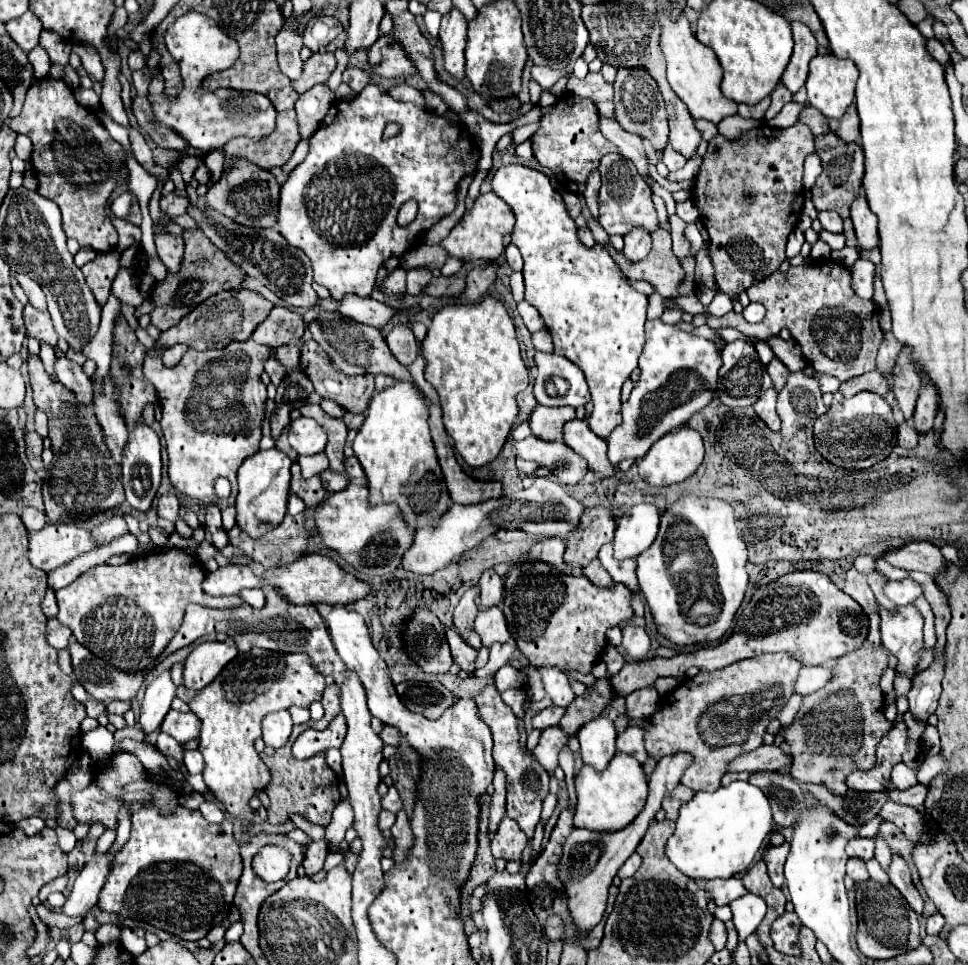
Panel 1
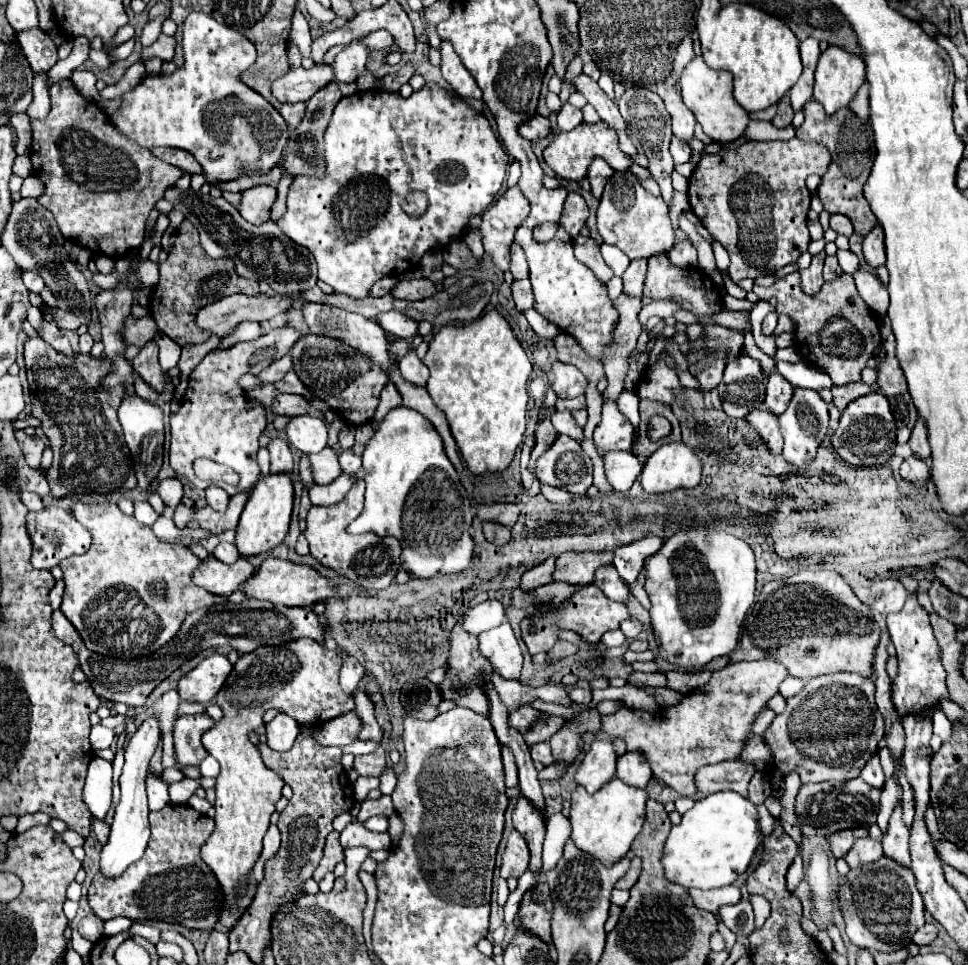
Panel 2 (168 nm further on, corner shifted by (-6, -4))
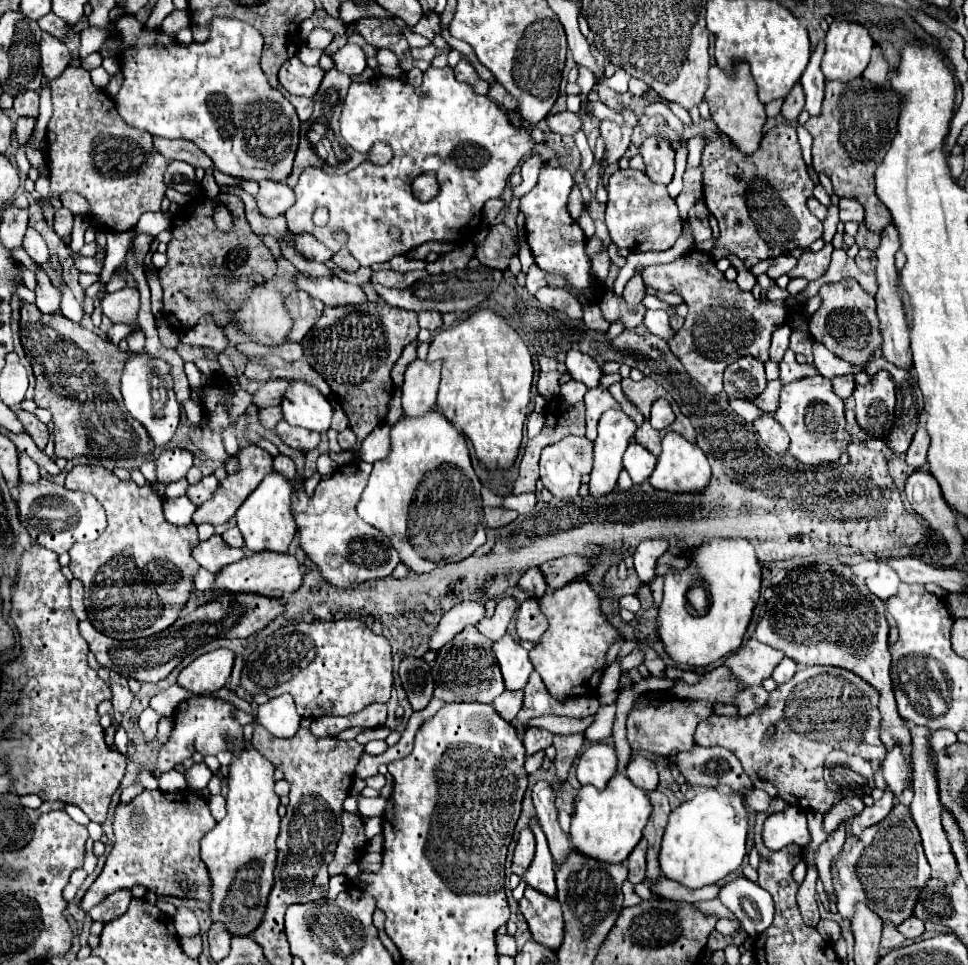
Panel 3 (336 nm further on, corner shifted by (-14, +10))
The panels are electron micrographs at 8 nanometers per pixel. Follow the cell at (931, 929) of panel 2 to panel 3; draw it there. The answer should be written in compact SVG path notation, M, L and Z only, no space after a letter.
M908 918L906 922L902 922L902 926L898 924L896 926L898 928L898 932L900 934L904 934L906 938L918 938L922 932L924 932L924 922L922 920L918 920L918 918Z

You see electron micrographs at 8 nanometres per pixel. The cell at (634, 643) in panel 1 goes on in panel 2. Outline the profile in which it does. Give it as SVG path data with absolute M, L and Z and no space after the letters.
M632 618L632 620L626 620L626 622L622 624L620 630L624 632L626 638L630 638L630 640L638 640L638 636L640 636L640 632L642 632L642 624L640 624L640 620Z

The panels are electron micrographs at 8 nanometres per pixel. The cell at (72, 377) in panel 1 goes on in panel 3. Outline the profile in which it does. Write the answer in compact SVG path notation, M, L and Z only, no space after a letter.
M36 264L36 306L44 314L54 314L60 312L60 294L56 288L50 284L48 274L42 270L42 266Z

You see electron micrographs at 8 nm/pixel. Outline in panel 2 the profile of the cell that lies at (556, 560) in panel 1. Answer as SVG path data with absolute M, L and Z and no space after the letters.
M550 556L548 560L544 560L542 564L530 568L524 576L522 576L522 584L520 588L522 590L534 590L538 586L544 586L544 584L550 584L552 582L552 574L554 574L554 566L556 564L556 558Z

